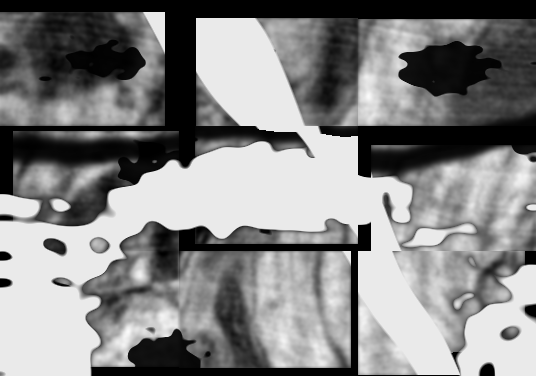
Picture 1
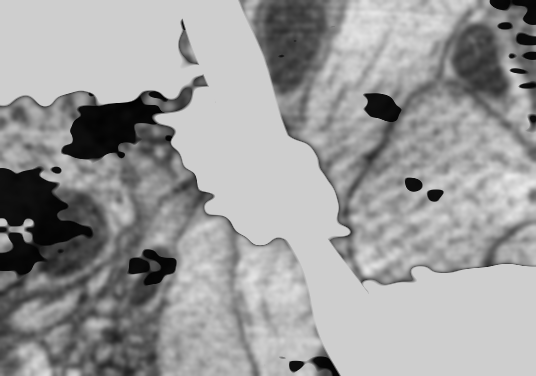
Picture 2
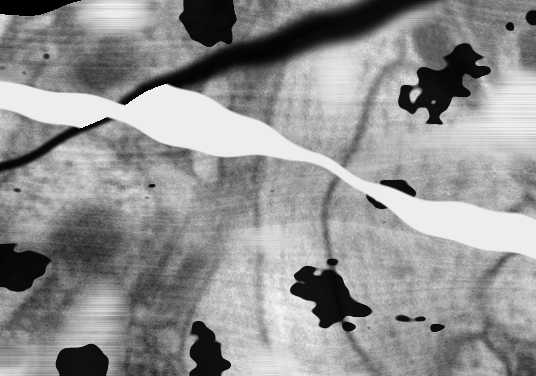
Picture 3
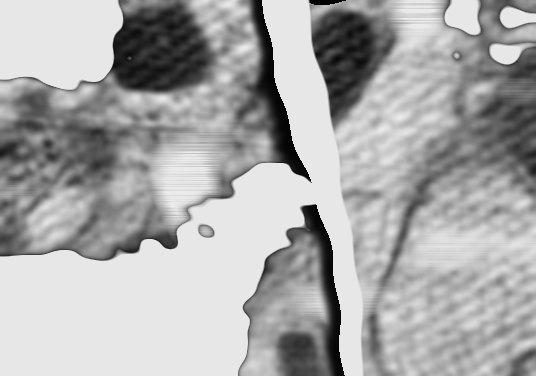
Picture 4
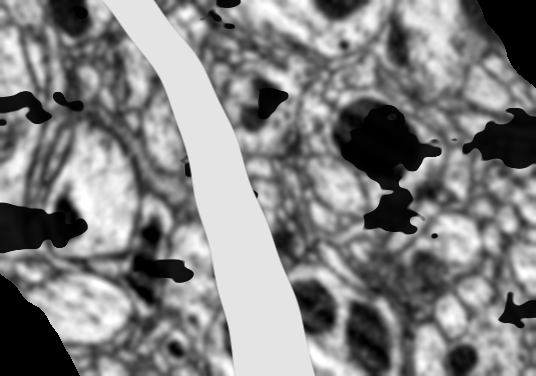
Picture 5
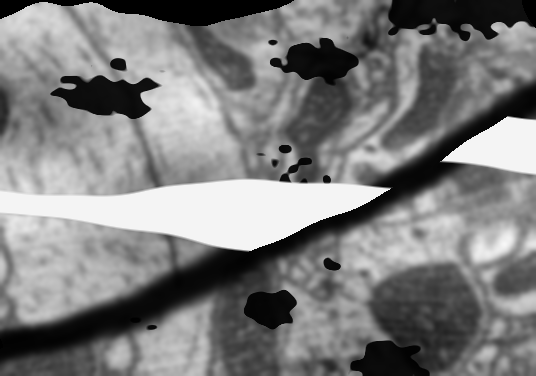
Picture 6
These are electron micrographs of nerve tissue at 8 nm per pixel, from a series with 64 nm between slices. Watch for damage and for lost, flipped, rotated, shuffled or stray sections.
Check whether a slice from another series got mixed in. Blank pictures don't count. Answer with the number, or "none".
5

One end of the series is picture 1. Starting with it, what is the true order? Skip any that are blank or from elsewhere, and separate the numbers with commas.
1, 6, 4, 3, 2

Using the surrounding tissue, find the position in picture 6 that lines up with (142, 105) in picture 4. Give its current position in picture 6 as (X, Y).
(430, 245)

